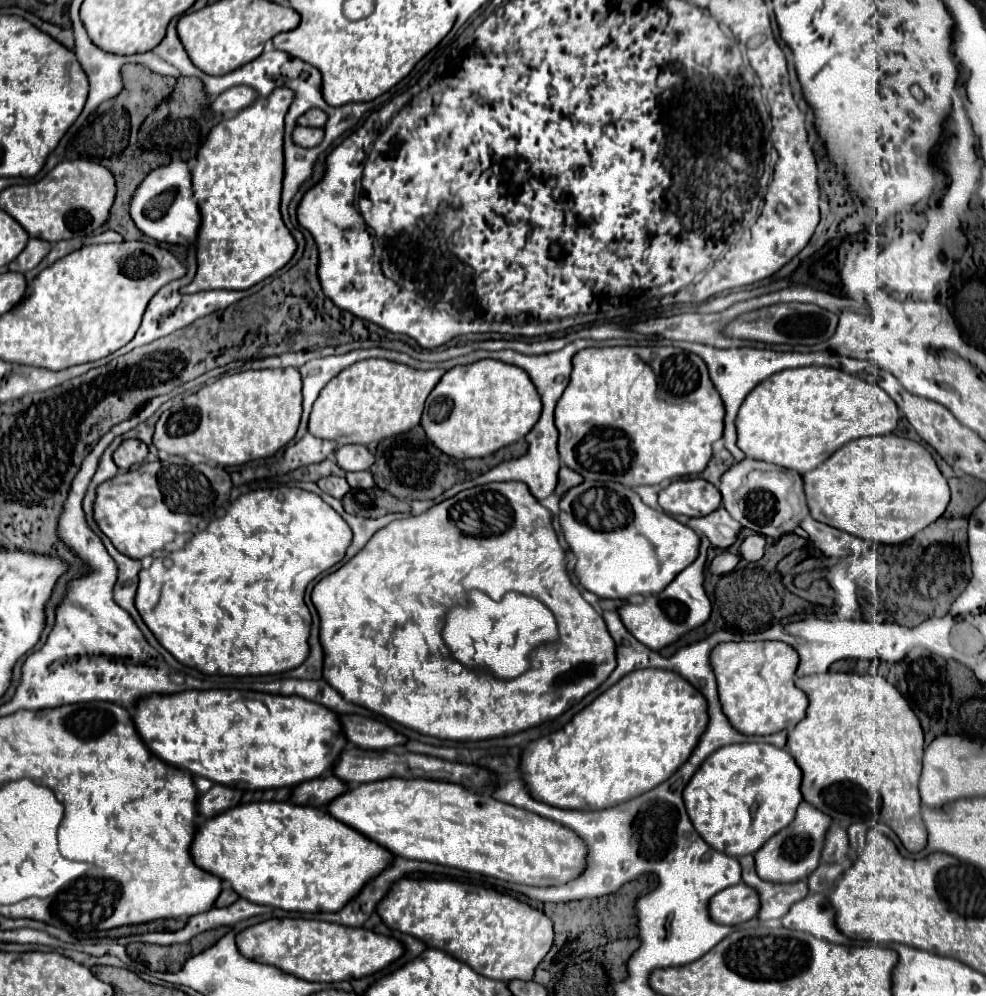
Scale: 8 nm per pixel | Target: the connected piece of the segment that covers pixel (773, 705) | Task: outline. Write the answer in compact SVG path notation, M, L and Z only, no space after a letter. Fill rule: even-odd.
M781 641L721 642L711 650L711 668L717 678L719 702L731 726L747 736L791 730L803 720L807 696L795 688L797 652Z

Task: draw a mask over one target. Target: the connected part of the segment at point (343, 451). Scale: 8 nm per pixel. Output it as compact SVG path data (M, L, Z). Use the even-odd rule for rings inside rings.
M347 444L335 450L335 462L343 470L369 470L369 466L375 462L375 456L367 446Z

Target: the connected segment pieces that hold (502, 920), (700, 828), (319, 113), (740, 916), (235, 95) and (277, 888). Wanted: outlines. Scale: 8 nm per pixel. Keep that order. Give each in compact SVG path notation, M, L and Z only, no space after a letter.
M401 878L377 904L381 920L403 934L423 940L429 948L443 950L493 980L533 980L533 972L553 944L553 922L507 894L455 882Z
M757 742L729 744L719 748L699 766L699 770L693 774L683 790L683 802L689 818L693 820L691 824L695 826L699 836L715 850L737 858L745 854L755 854L773 834L777 834L795 818L795 810L803 800L799 786L801 770L787 750Z
M311 108L307 110L303 116L299 116L297 126L311 126L311 128L323 128L327 122L327 114L319 108Z
M741 884L717 892L709 900L709 916L719 924L741 924L759 912L759 896L753 888Z
M235 86L225 90L221 96L217 96L215 100L211 100L211 110L217 114L225 114L225 112L239 112L243 108L247 108L253 100L257 98L257 92L249 86Z
M290 801L239 804L197 826L191 842L193 862L209 874L229 882L231 888L253 904L265 904L289 912L335 912L359 892L361 884L387 868L393 856L379 844L365 840L353 828L327 816L325 810L297 806Z

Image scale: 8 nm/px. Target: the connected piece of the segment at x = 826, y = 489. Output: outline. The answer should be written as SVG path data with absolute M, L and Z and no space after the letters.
M895 434L857 438L841 446L831 458L827 458L815 470L803 474L803 488L809 512L817 522L853 534L861 540L871 540L881 544L901 544L913 538L919 530L935 522L949 504L947 480L939 472L929 450L919 442L899 438Z

